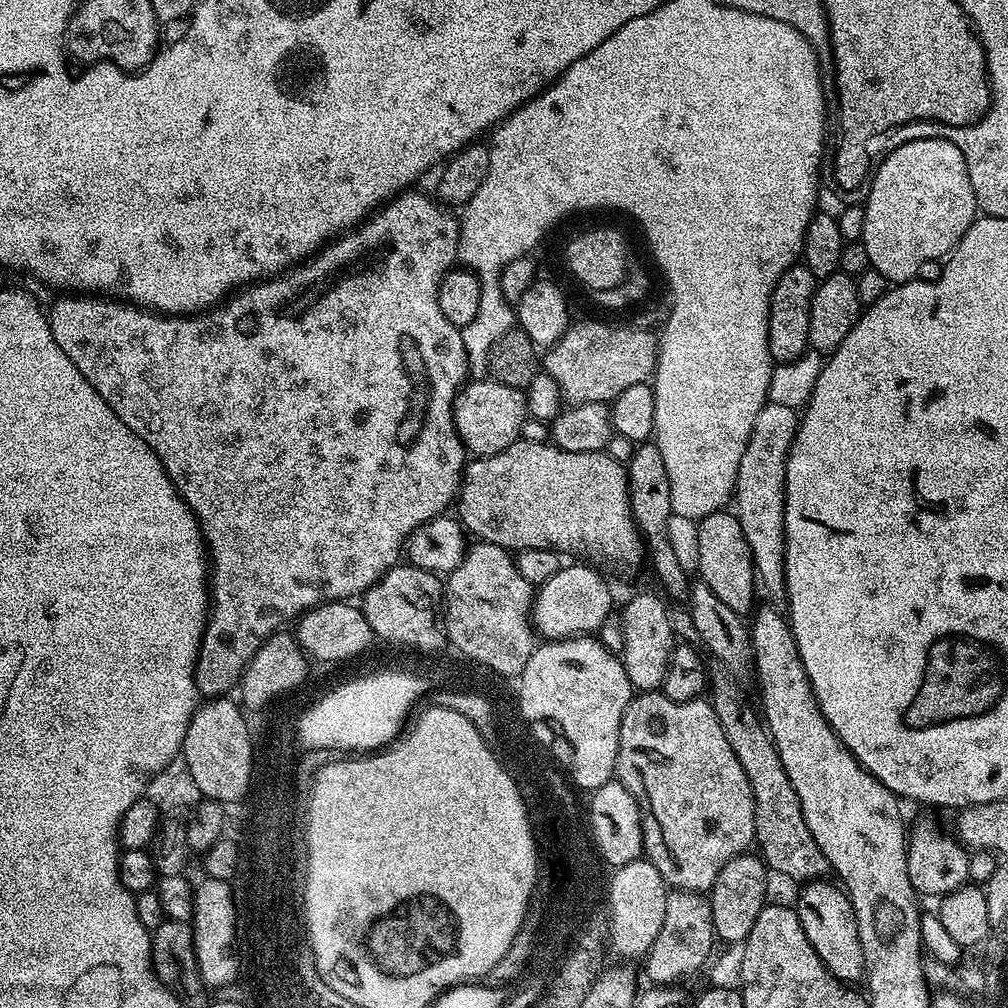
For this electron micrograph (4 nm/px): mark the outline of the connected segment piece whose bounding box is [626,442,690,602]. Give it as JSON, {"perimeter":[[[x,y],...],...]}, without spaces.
{"perimeter":[[[644,442],[633,451],[628,459],[628,501],[632,507],[632,517],[636,520],[637,527],[643,533],[646,543],[646,556],[652,560],[652,568],[656,571],[664,588],[668,591],[667,599],[674,602],[684,602],[690,596],[690,579],[672,540],[667,536],[668,520],[673,519],[670,506],[670,478],[666,474],[666,462],[662,462],[662,450],[654,442]]]}

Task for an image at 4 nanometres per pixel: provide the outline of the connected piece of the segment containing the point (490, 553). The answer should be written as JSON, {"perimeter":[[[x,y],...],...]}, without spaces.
{"perimeter":[[[476,542],[473,548],[471,545],[465,551],[464,561],[446,580],[447,639],[453,649],[462,647],[465,651],[472,652],[472,657],[479,656],[480,660],[488,661],[488,664],[495,665],[495,668],[504,670],[516,678],[526,666],[526,662],[530,662],[528,649],[536,641],[536,636],[528,631],[527,626],[527,622],[532,619],[533,603],[534,585],[526,582],[526,578],[522,578],[515,555],[497,544]]]}

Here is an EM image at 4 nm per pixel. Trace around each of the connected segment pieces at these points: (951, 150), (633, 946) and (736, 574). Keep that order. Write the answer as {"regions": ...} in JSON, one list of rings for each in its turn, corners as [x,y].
{"regions":[[[[921,138],[906,142],[880,164],[867,189],[868,201],[863,201],[864,234],[862,242],[870,262],[878,274],[882,274],[893,285],[907,284],[921,275],[920,268],[927,266],[931,260],[943,261],[951,253],[962,234],[978,219],[976,203],[976,186],[970,182],[966,158],[962,158],[960,145],[950,138],[944,140],[927,140]]],[[[641,858],[624,864],[611,873],[612,881],[606,884],[608,886],[608,902],[606,900],[607,914],[610,917],[608,922],[608,935],[610,937],[610,948],[616,951],[620,956],[640,956],[647,957],[650,949],[654,946],[654,938],[662,930],[662,918],[666,918],[666,898],[670,888],[664,883],[662,874],[648,861],[647,858]]],[[[721,510],[704,516],[695,528],[696,564],[700,567],[699,579],[706,586],[710,586],[710,590],[714,590],[714,594],[718,594],[718,598],[722,598],[726,606],[730,606],[730,610],[734,610],[742,618],[747,617],[757,603],[755,600],[758,581],[756,568],[752,564],[750,546],[746,542],[746,534],[742,534],[742,526],[735,511]]]]}

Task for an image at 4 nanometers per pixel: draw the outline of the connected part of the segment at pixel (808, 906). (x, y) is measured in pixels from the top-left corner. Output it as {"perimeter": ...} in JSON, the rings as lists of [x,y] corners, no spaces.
{"perimeter":[[[814,879],[807,886],[801,887],[799,900],[794,907],[802,922],[802,930],[806,938],[810,938],[810,946],[814,946],[818,958],[822,958],[834,979],[852,986],[864,979],[864,955],[862,942],[858,938],[858,922],[854,918],[852,899],[843,887],[835,883],[832,885],[829,880]]]}

